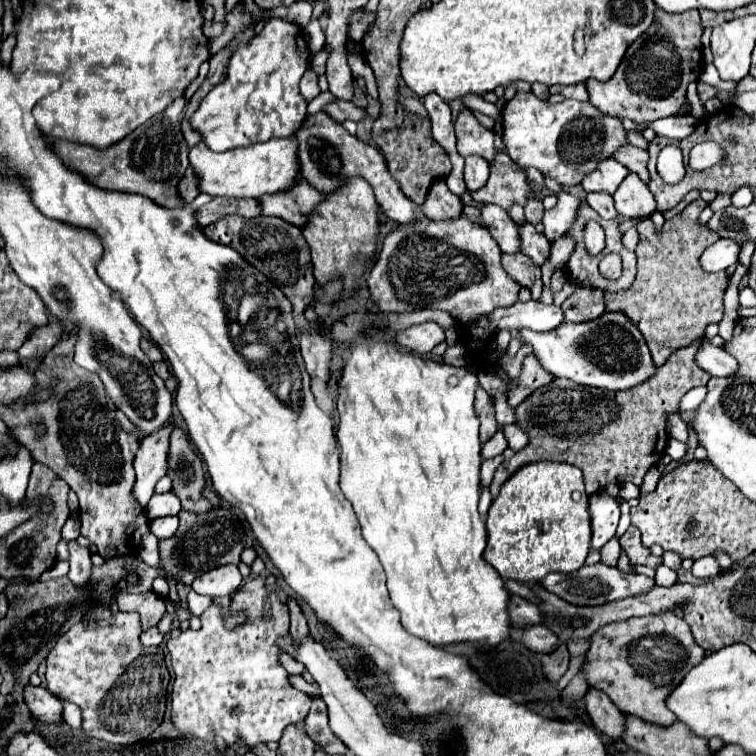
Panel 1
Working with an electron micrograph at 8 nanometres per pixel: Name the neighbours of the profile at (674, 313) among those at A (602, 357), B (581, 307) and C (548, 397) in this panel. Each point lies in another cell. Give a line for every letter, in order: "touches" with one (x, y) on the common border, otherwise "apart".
A: touches (638, 330)
B: touches (604, 301)
C: touches (676, 349)

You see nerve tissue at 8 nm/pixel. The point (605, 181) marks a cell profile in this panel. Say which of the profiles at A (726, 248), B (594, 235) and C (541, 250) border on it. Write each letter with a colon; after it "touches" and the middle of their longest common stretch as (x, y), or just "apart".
A: apart
B: apart
C: apart

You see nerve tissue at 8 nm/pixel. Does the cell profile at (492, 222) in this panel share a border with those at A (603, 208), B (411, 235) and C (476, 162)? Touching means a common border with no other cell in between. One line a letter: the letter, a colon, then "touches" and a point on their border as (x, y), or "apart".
A: apart
B: touches (490, 235)
C: apart

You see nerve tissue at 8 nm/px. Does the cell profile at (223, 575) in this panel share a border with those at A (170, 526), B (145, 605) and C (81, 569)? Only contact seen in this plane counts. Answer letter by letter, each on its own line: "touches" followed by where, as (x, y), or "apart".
A: apart
B: apart
C: apart

